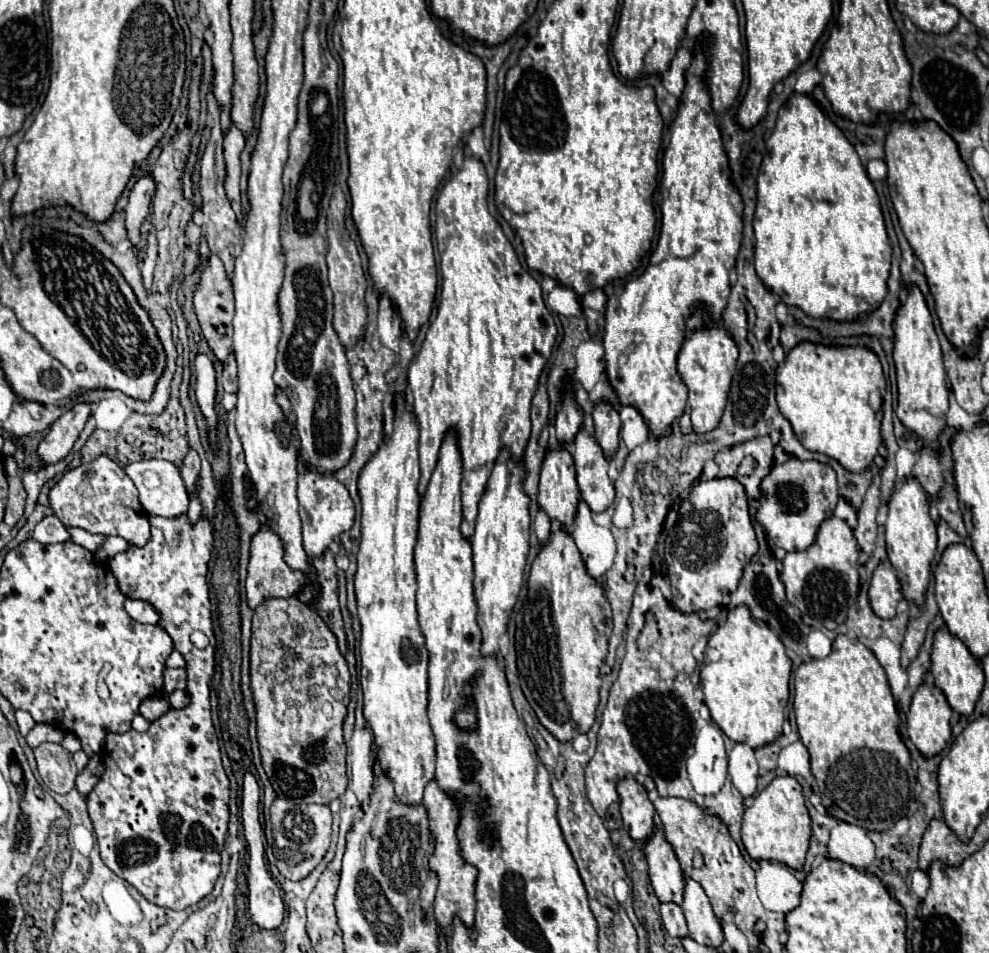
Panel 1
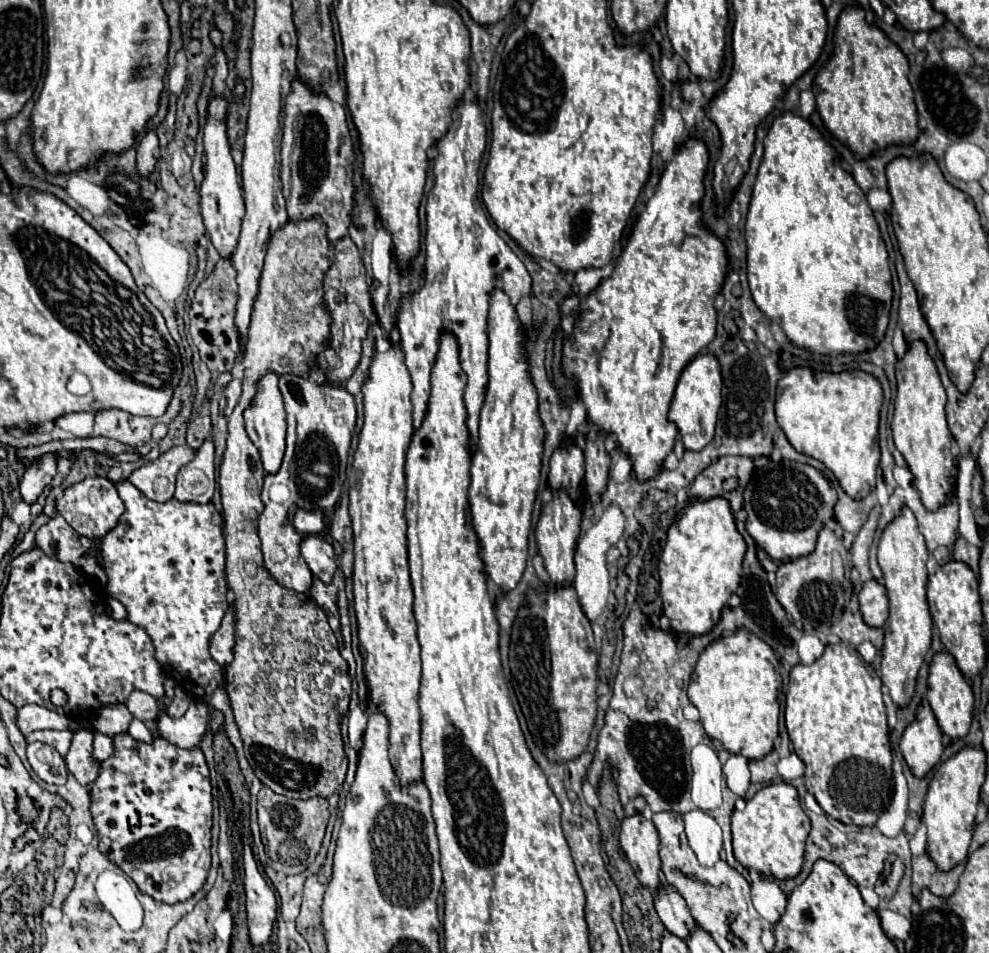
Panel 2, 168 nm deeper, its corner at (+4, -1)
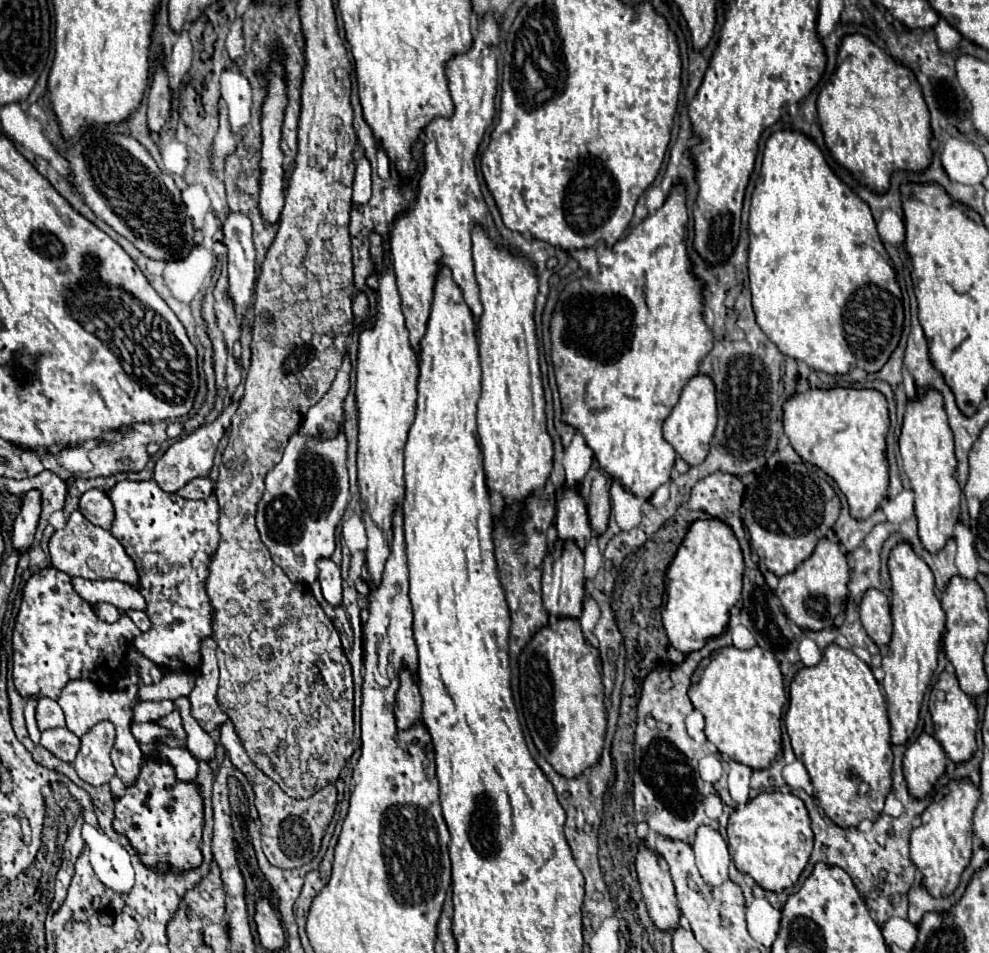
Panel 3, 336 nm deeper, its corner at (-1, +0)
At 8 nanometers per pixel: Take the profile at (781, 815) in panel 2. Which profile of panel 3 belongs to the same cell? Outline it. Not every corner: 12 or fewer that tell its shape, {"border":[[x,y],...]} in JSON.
{"border":[[757,795],[729,815],[737,869],[793,887],[813,851],[805,803]]}

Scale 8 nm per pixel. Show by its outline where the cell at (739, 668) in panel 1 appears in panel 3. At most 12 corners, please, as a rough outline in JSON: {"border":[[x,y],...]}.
{"border":[[721,647],[691,677],[707,739],[767,767],[781,749],[771,651]]}

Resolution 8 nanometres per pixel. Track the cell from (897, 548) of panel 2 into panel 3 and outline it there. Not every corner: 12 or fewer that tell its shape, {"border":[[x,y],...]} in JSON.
{"border":[[889,553],[893,637],[883,657],[891,741],[919,721],[945,611],[929,565]]}

